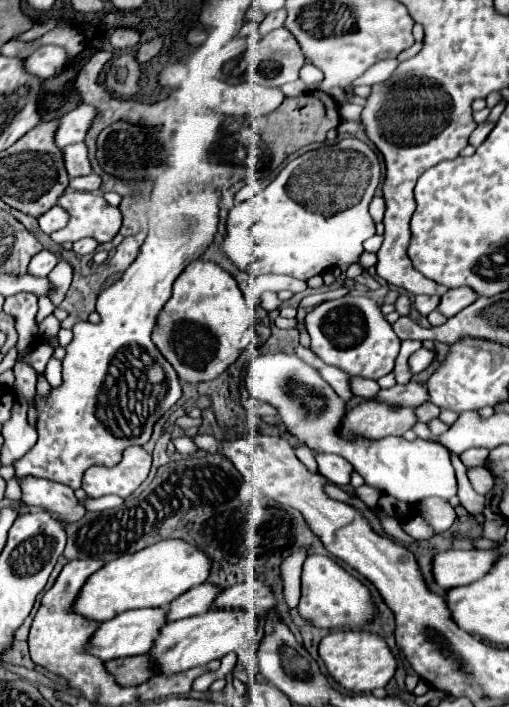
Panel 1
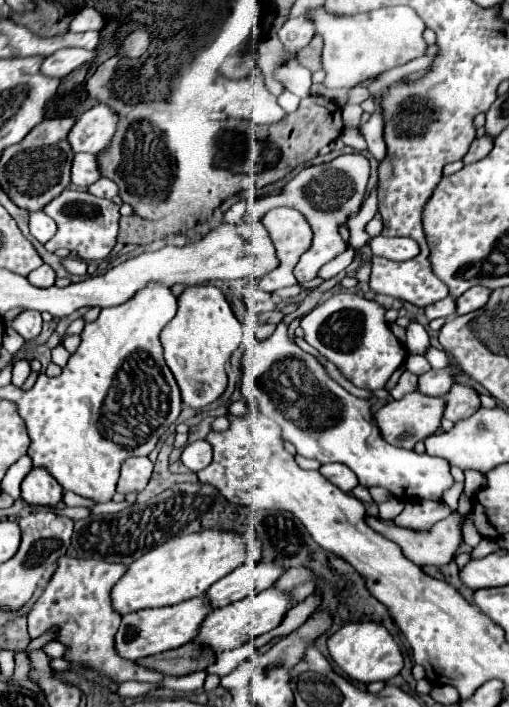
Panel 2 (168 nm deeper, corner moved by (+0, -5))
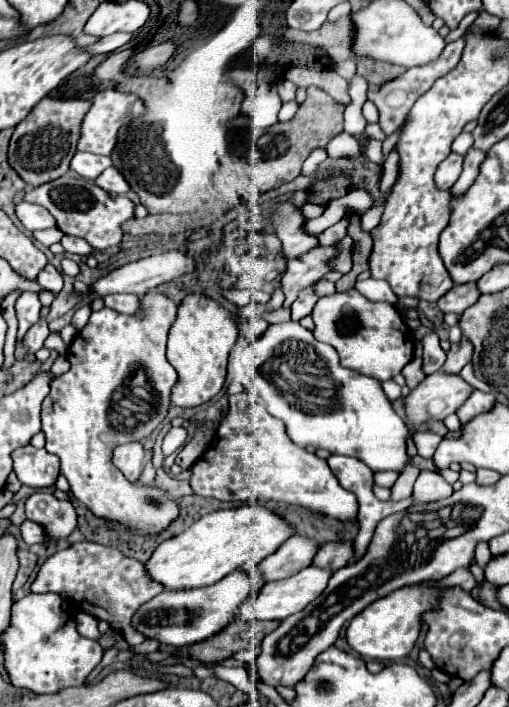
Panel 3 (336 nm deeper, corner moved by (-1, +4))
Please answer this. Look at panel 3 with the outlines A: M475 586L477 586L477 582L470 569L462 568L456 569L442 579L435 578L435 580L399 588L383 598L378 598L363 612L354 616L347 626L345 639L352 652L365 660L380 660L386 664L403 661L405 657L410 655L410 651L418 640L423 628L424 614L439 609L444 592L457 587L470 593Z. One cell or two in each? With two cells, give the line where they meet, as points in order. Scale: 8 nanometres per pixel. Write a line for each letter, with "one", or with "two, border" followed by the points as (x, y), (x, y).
A: one

